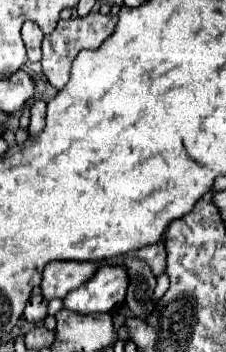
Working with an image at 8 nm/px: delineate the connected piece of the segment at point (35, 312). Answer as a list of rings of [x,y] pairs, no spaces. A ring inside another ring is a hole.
[[[41,294],[31,296],[31,300],[29,300],[27,306],[25,306],[23,318],[25,318],[27,322],[41,322],[45,316],[47,316],[47,300],[45,300]]]

